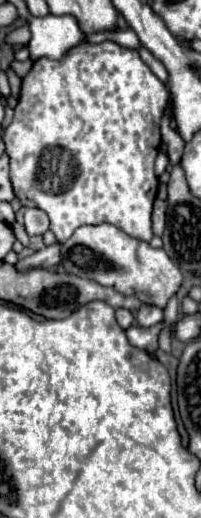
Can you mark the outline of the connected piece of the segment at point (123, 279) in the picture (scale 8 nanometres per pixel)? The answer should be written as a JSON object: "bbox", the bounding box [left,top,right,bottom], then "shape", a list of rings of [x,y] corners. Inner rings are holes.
{"bbox":[60,223,182,309],"shape":[[[110,223],[78,227],[68,241],[60,243],[60,253],[60,265],[66,273],[118,289],[122,295],[138,297],[144,305],[166,309],[170,297],[174,297],[182,285],[182,273],[178,265],[166,255],[164,249],[154,249],[146,241],[138,241]]]}

